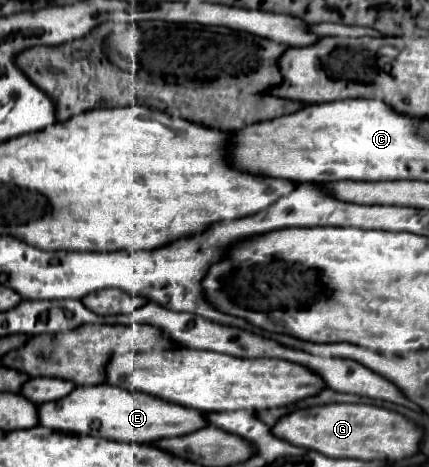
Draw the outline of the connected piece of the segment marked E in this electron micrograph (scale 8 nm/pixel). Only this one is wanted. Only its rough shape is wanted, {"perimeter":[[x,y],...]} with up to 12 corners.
{"perimeter":[[109,384],[41,406],[41,426],[145,444],[209,426]]}

